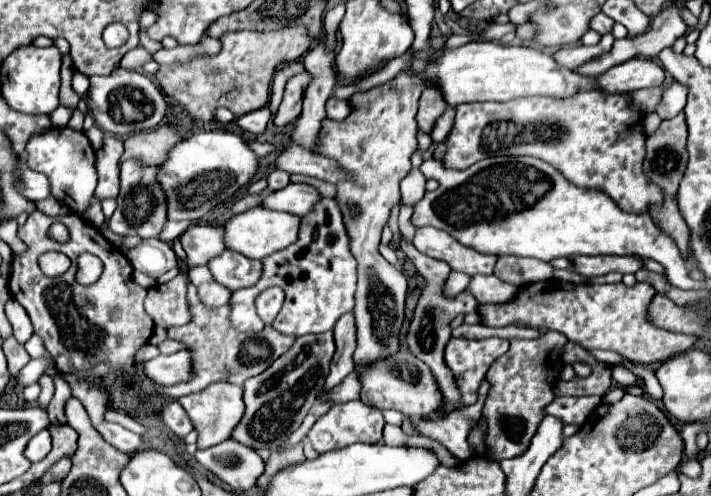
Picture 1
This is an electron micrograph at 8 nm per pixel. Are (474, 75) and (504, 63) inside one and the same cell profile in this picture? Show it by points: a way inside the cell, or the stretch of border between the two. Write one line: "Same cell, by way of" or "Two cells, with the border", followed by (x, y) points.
Same cell, by way of (492, 71)

